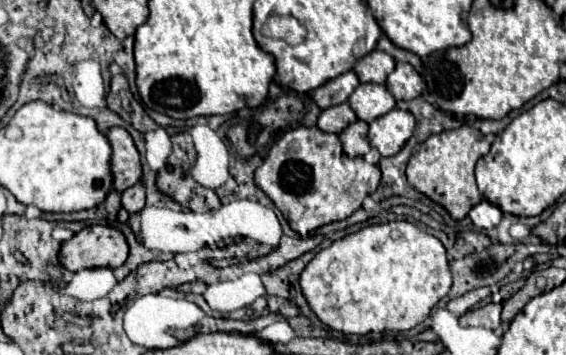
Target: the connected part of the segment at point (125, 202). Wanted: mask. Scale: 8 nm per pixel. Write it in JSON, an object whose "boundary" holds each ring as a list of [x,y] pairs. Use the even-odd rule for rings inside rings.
{"boundary":[[[136,183],[134,187],[130,187],[130,189],[126,189],[126,191],[122,193],[122,207],[124,207],[128,213],[138,213],[138,211],[142,211],[144,203],[146,203],[146,195],[144,195],[144,191],[142,191],[142,183]]]}

